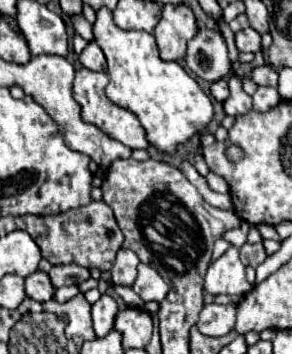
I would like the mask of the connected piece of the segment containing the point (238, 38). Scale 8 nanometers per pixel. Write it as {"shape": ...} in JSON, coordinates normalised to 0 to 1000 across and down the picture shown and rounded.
{"shape":[[[839,79],[805,96],[805,124],[818,147],[887,147],[894,141],[894,96],[866,79]]]}

